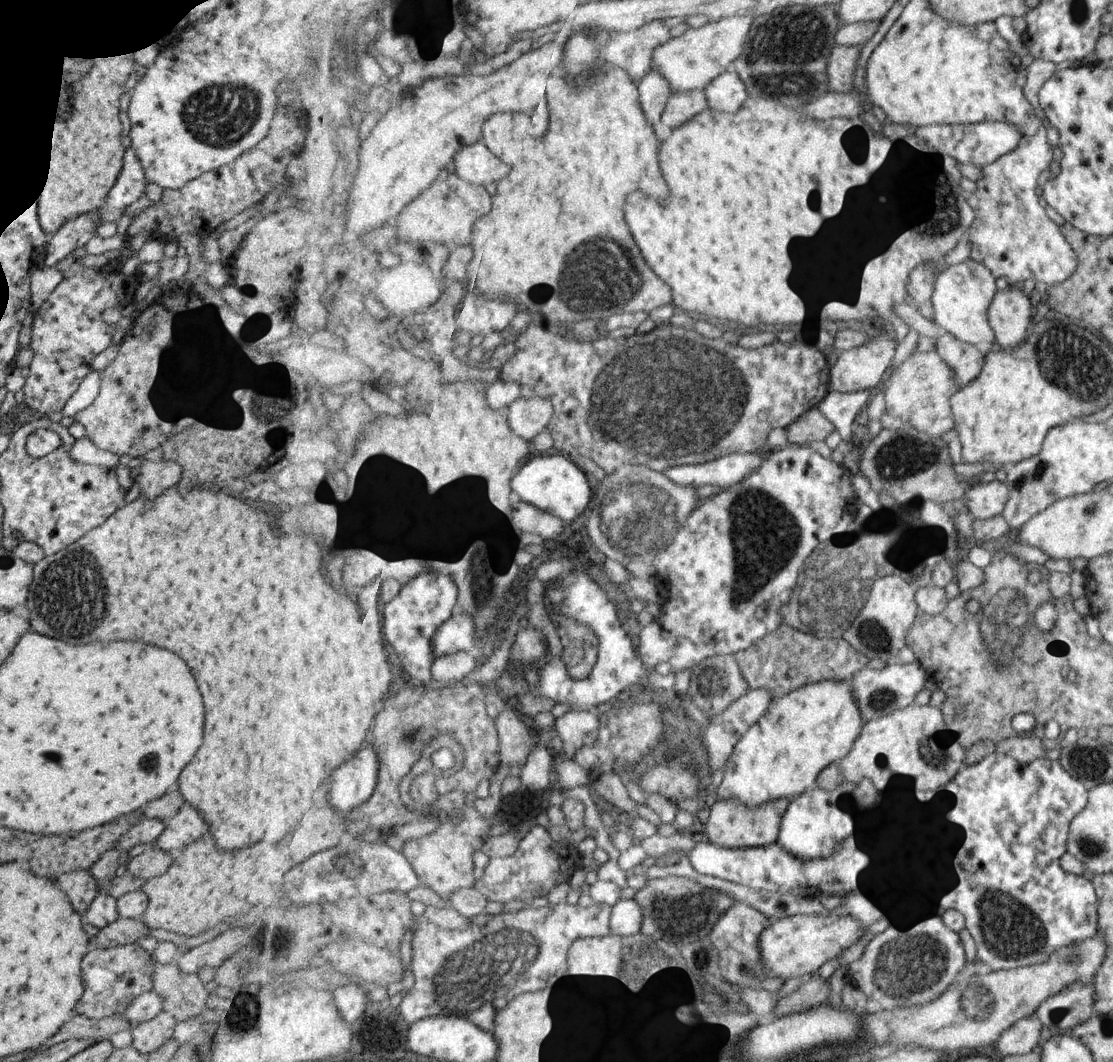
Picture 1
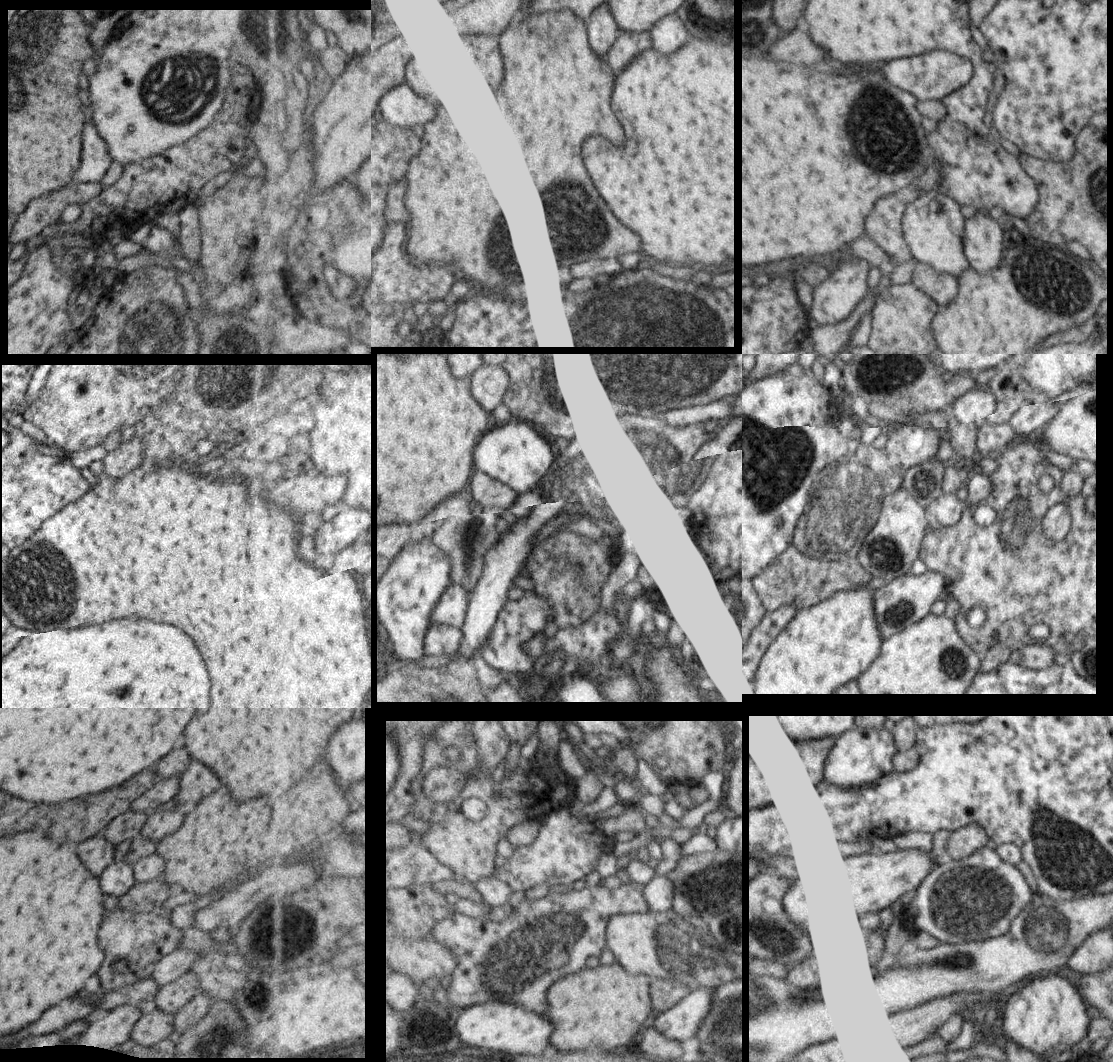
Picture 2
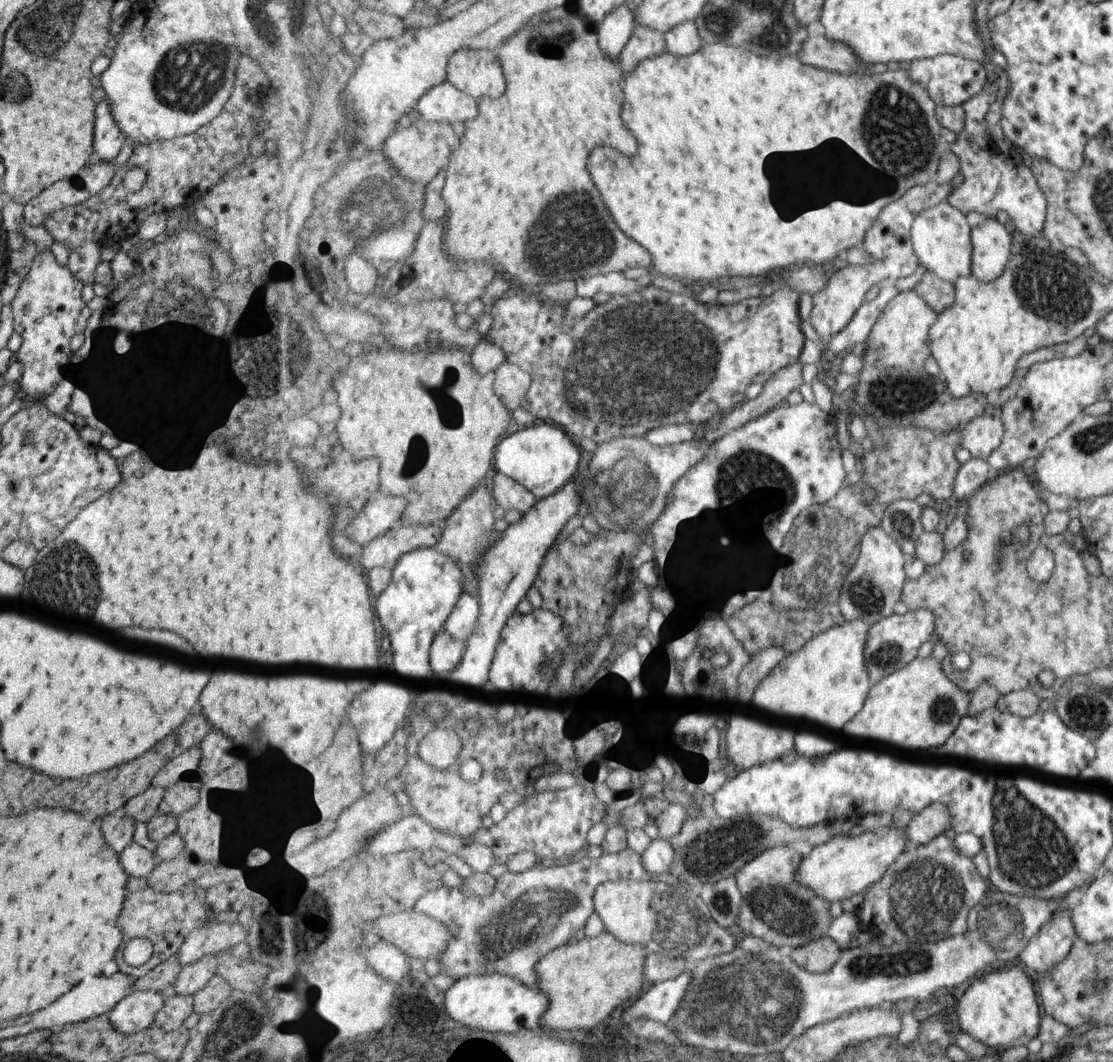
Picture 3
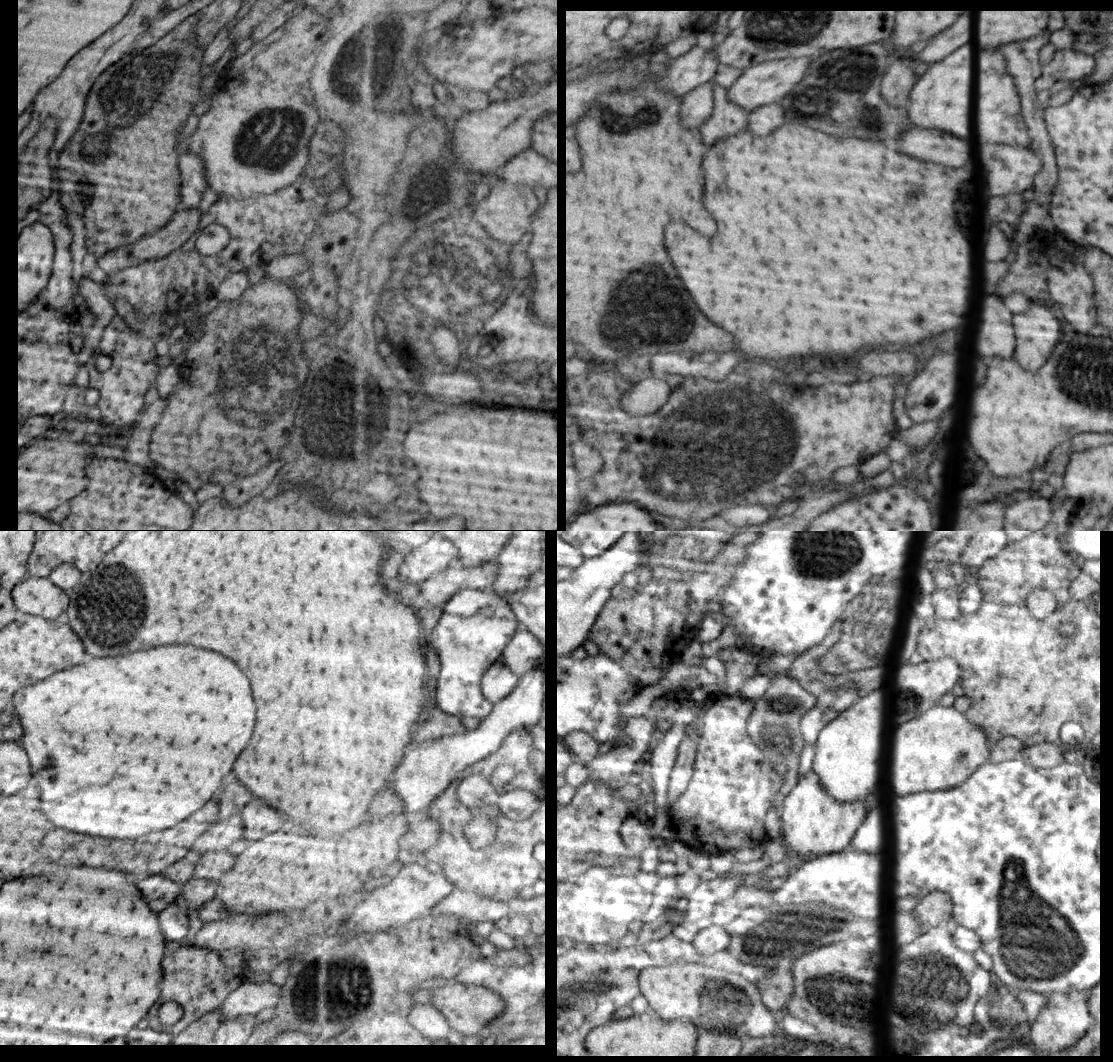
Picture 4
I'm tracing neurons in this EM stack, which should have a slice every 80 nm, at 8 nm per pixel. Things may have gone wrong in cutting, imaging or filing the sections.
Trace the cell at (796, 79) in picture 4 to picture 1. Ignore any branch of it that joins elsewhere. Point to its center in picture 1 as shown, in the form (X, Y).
(691, 63)

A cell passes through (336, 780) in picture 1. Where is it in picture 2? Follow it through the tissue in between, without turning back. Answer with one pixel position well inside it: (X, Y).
(353, 753)

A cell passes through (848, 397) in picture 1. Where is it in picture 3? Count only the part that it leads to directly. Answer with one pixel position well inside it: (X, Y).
(859, 331)

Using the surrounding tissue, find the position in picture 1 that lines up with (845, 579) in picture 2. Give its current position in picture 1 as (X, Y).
(835, 658)

